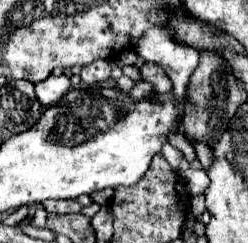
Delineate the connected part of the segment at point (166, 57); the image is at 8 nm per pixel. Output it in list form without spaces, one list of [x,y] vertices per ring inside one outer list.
[[[149,28],[137,42],[135,52],[145,62],[159,64],[173,82],[173,94],[177,100],[186,94],[193,70],[199,64],[199,52],[175,44],[163,28]]]

